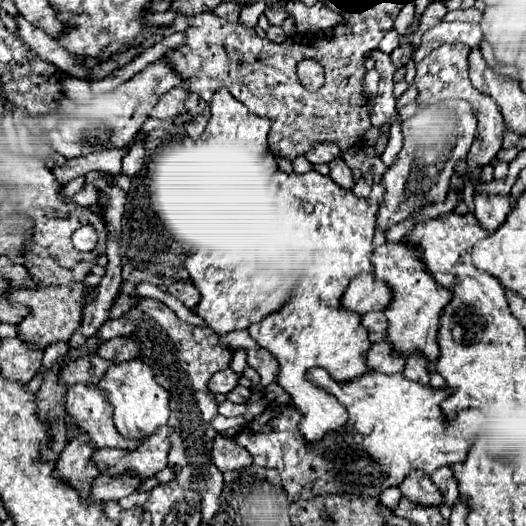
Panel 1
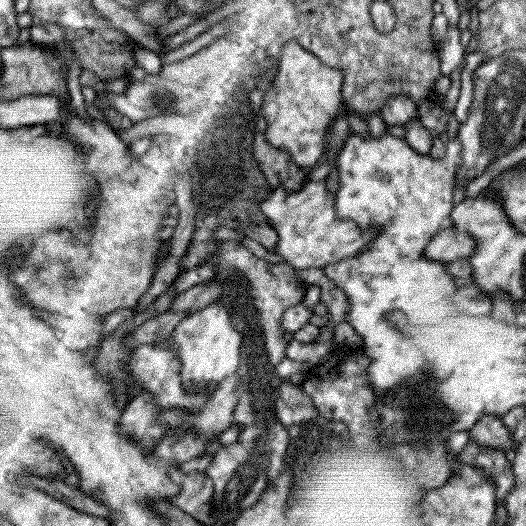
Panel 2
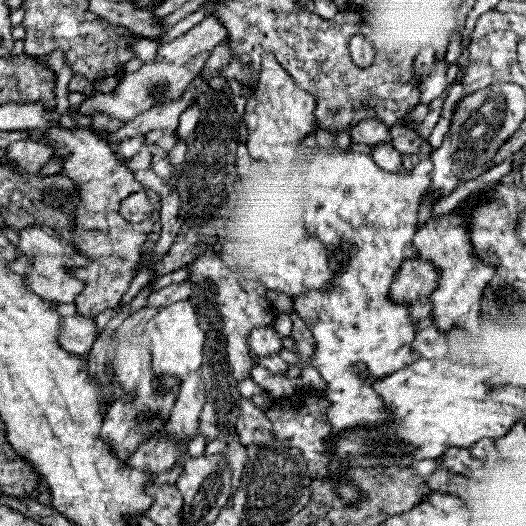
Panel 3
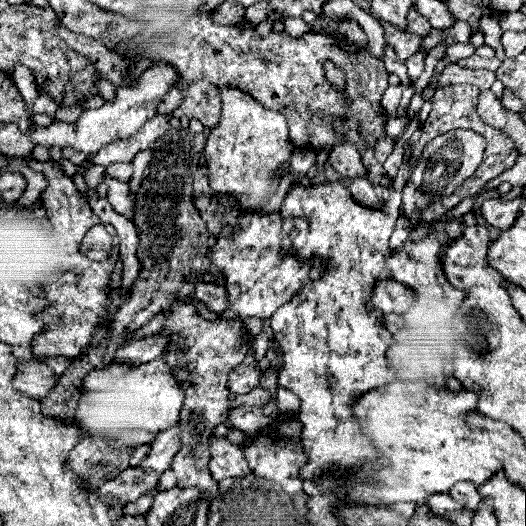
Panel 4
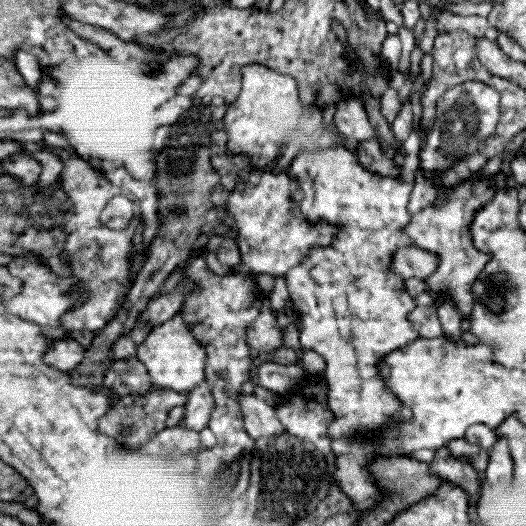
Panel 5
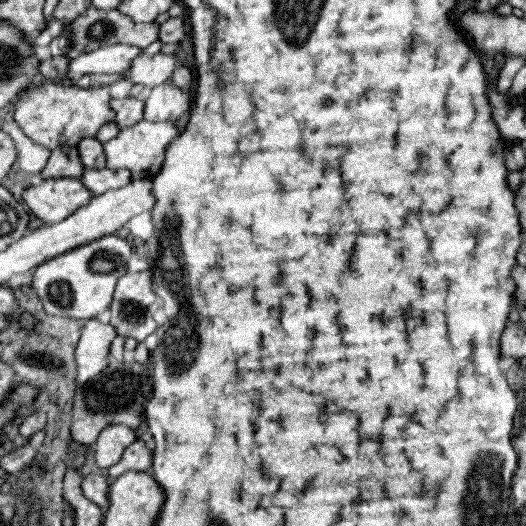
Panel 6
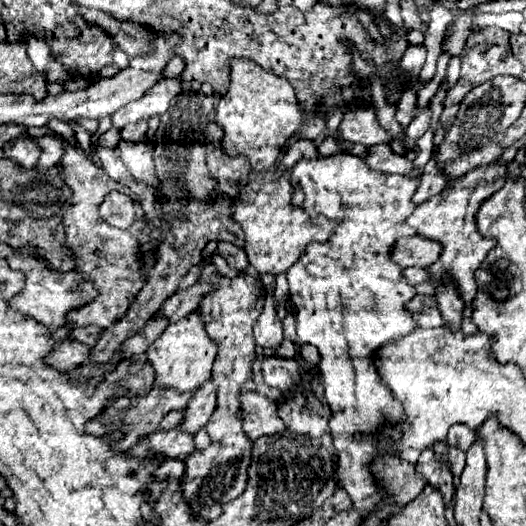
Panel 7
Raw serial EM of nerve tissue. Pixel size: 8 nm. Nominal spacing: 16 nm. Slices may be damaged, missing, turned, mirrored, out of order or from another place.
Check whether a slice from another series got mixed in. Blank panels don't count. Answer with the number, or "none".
6

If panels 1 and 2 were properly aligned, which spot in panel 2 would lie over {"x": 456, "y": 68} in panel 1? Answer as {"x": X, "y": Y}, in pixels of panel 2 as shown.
{"x": 517, "y": 23}

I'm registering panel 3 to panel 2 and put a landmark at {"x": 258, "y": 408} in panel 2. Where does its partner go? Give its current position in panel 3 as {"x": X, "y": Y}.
{"x": 221, "y": 421}

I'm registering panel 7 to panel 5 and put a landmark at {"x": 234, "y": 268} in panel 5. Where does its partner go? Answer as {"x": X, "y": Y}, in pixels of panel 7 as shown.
{"x": 241, "y": 271}

